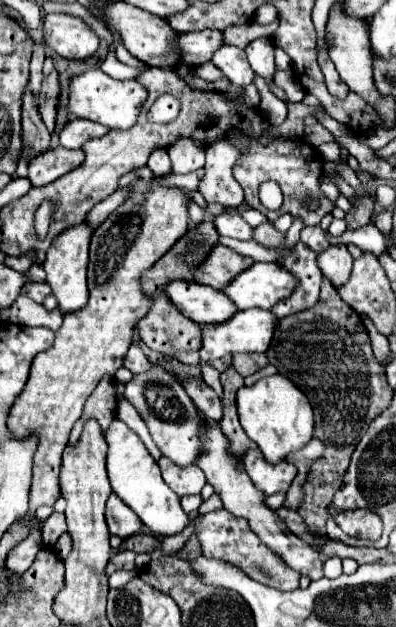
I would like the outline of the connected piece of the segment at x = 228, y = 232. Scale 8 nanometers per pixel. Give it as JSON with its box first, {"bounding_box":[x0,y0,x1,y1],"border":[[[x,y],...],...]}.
{"bounding_box":[214,212,254,240],"border":[[[238,212],[232,214],[220,214],[214,218],[216,230],[220,232],[220,236],[230,236],[236,240],[252,240],[252,232],[254,228],[244,222],[244,218]]]}

